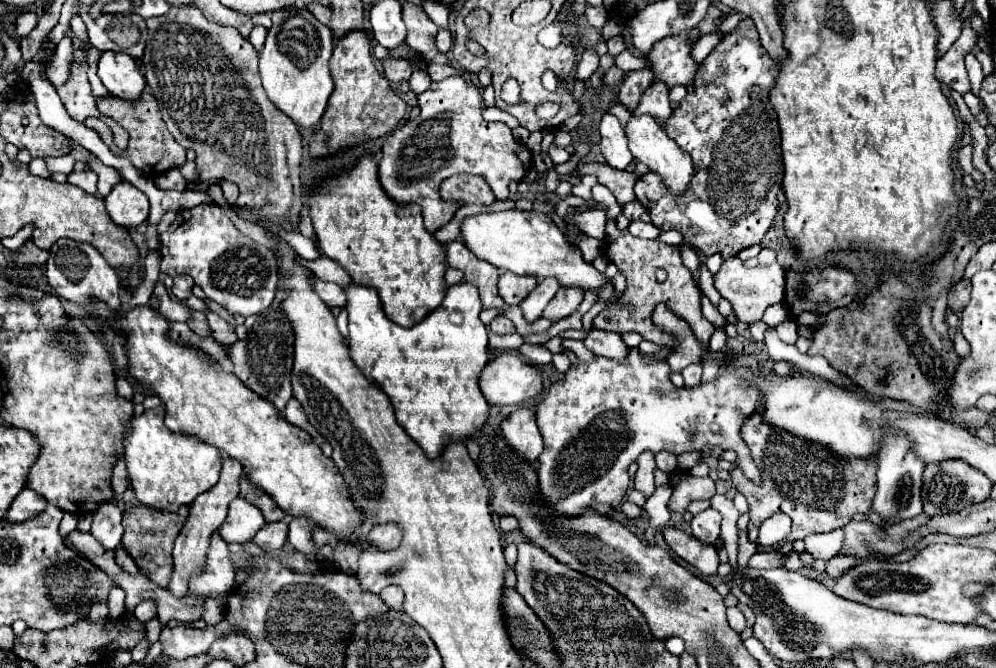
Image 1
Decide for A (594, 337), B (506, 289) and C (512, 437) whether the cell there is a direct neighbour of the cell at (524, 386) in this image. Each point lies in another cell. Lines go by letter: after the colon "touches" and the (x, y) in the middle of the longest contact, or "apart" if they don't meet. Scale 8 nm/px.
A: apart
B: apart
C: touches (516, 406)

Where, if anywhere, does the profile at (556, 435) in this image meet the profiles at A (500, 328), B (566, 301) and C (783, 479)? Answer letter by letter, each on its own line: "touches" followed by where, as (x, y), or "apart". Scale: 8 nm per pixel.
A: apart
B: apart
C: touches (749, 450)

